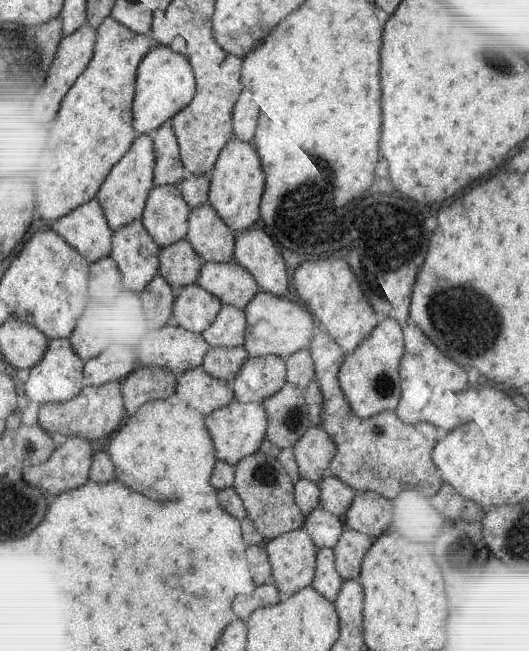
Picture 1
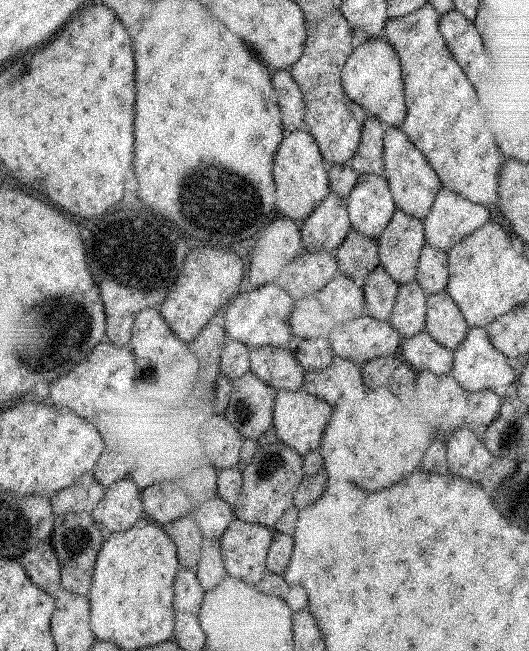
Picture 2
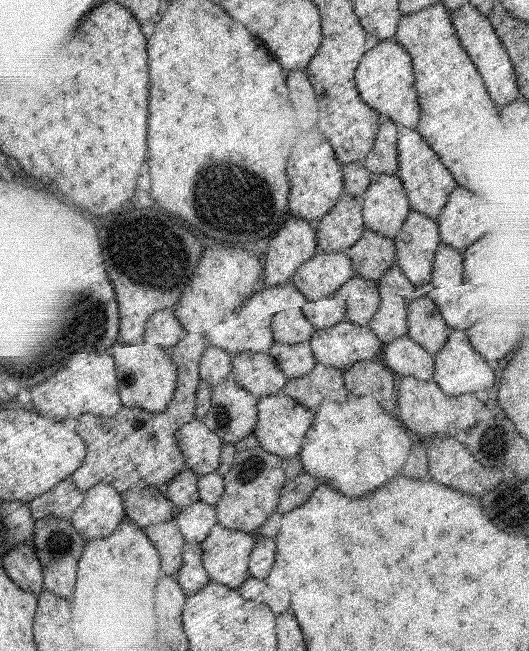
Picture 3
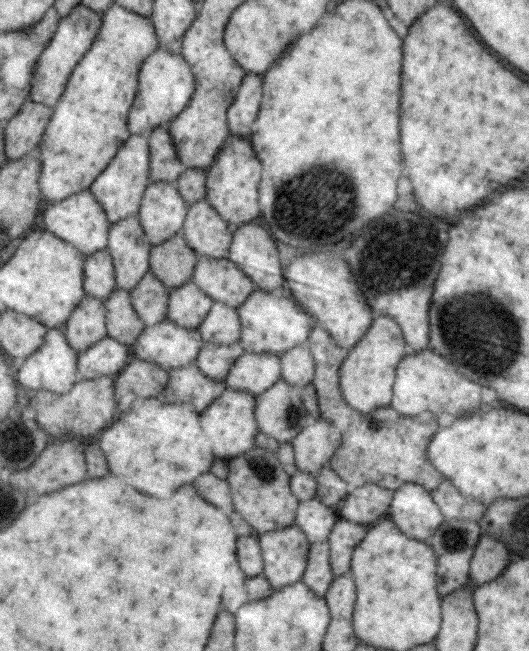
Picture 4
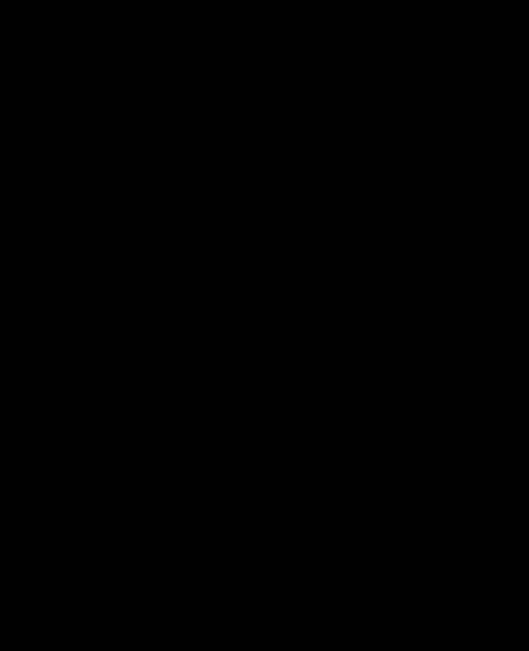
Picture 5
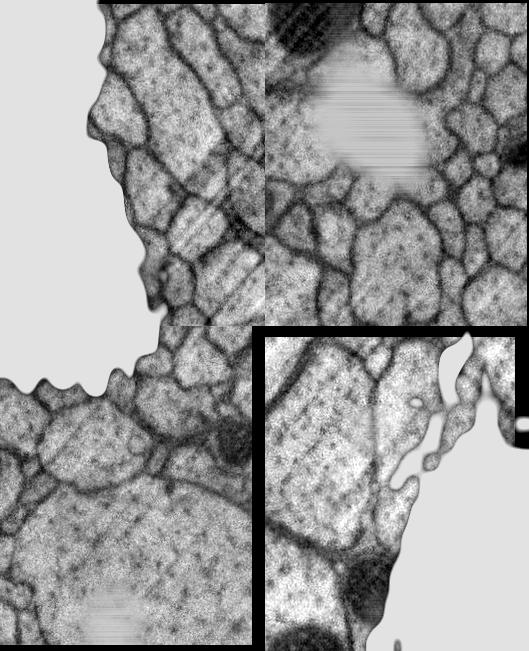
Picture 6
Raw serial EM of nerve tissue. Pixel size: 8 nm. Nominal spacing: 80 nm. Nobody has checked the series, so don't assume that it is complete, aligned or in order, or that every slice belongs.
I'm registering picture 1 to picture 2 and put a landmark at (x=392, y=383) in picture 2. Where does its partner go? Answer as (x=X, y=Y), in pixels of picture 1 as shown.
(x=147, y=396)

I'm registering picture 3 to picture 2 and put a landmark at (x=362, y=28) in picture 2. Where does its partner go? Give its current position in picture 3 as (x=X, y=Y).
(x=379, y=25)

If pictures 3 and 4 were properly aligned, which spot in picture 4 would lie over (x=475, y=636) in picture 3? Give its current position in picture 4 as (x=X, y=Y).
(x=36, y=633)

